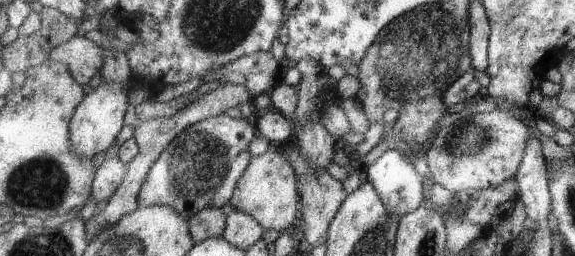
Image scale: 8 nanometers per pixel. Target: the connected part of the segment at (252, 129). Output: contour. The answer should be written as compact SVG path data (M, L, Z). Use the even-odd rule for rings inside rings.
M223 114L185 129L148 172L139 193L140 207L170 206L189 221L203 209L220 209L231 203L238 180L253 160L248 149L258 135L254 119L234 119Z

